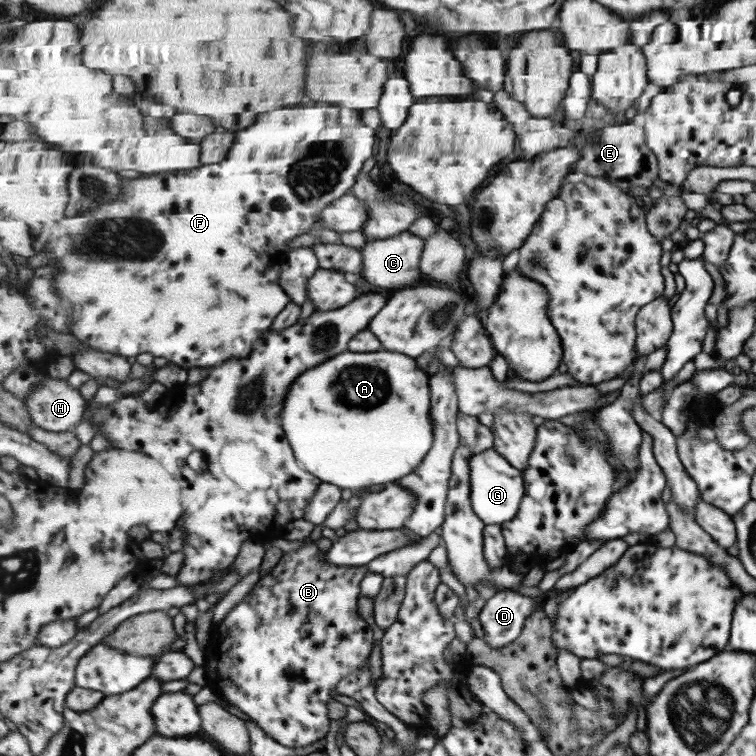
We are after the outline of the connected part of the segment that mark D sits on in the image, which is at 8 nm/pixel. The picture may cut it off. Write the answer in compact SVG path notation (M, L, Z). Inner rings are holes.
M502 589L491 597L477 616L484 630L484 642L491 650L499 650L522 637L527 618L542 610L542 602L519 594L511 589Z

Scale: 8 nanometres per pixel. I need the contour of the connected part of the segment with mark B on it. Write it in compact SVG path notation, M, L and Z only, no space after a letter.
M305 543L302 548L293 552L287 552L280 564L273 568L269 573L265 573L261 577L261 582L253 588L253 590L239 603L235 605L231 611L227 613L225 618L217 623L211 633L209 644L205 647L206 661L203 665L210 684L218 692L222 693L225 698L224 703L235 704L241 708L245 714L249 714L253 720L257 722L269 736L277 740L277 742L291 747L299 748L299 746L309 746L321 738L327 736L329 732L329 701L332 692L337 689L339 682L347 676L353 674L355 670L359 670L364 666L373 652L373 644L375 644L375 636L373 630L369 628L369 624L359 615L359 596L362 596L363 578L370 572L367 565L363 566L338 566L337 564L328 562L326 552L314 550L312 544Z

